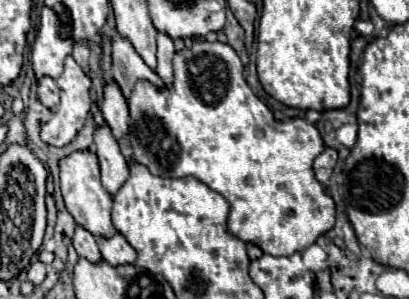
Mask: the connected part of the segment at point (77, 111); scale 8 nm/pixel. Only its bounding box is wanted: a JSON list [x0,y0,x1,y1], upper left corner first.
[42,56,92,146]

